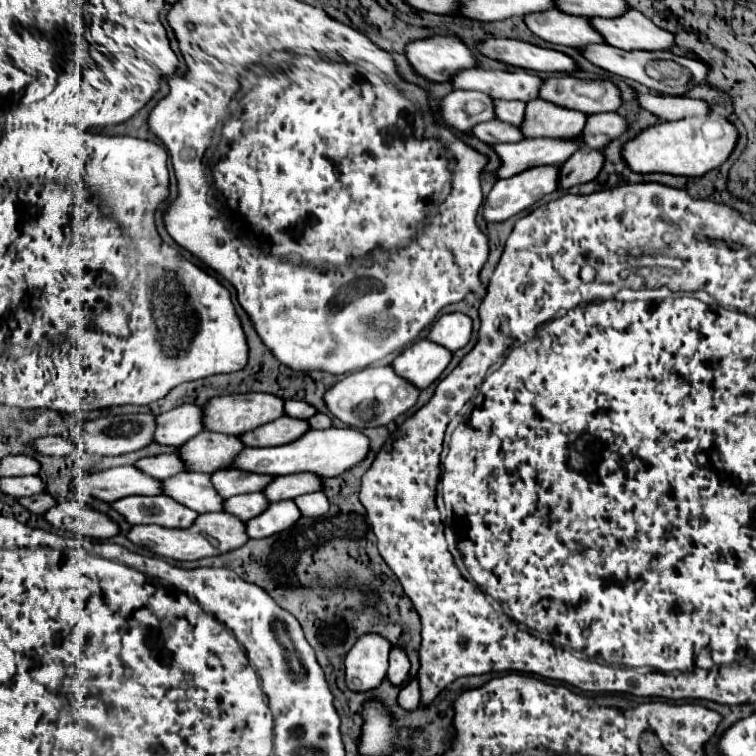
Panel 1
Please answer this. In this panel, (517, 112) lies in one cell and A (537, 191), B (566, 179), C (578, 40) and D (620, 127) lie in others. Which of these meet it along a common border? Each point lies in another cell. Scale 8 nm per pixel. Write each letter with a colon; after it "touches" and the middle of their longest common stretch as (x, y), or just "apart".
A: apart
B: apart
C: apart
D: apart

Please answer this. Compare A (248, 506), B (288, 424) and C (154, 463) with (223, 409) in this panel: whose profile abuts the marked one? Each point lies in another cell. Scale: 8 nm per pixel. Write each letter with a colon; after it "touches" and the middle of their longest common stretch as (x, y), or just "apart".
A: apart
B: touches (261, 425)
C: apart

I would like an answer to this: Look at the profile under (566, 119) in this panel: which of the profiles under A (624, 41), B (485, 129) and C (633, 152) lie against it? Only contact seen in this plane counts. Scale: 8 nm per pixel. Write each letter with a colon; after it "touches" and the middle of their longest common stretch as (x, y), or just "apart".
A: apart
B: touches (521, 132)
C: apart

